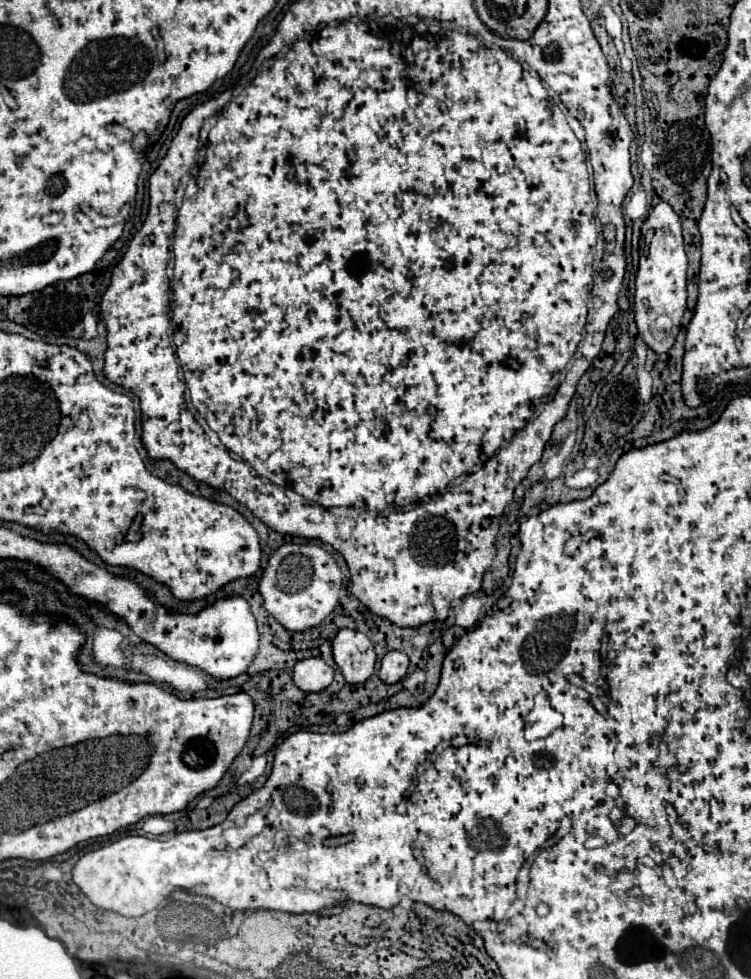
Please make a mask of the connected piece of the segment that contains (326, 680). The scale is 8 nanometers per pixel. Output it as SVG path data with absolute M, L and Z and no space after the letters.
M310 657L296 663L292 679L294 685L298 685L302 691L312 693L312 691L326 689L334 679L334 671L320 657Z

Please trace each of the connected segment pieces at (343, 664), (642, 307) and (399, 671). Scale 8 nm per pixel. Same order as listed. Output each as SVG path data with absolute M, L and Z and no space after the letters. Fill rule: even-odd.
M340 629L332 641L332 653L344 679L352 685L364 683L376 665L376 651L370 639L354 629Z
M658 203L642 225L642 233L646 231L652 233L652 239L648 243L648 253L644 253L644 257L640 259L640 267L636 273L636 327L640 337L652 351L664 353L672 347L680 331L678 325L686 311L686 253L682 243L680 217L672 211L668 203ZM662 315L670 319L672 329L656 329L656 319Z
M388 651L382 659L380 665L380 679L388 685L394 685L398 681L402 681L408 673L408 657L402 651Z

